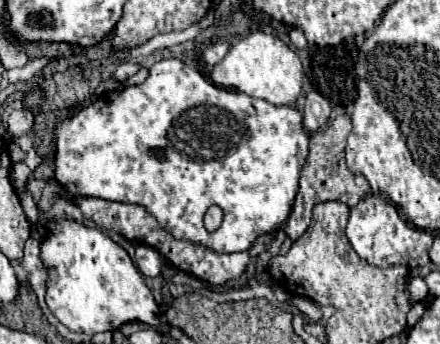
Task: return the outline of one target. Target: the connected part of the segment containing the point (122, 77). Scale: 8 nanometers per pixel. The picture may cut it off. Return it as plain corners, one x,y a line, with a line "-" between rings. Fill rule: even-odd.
124,61
124,63
120,63
120,65
118,65
118,69
116,69
114,77
116,77
118,81
126,81
126,79
128,79
130,75
134,75
138,69
140,69
140,65
138,65
138,63

